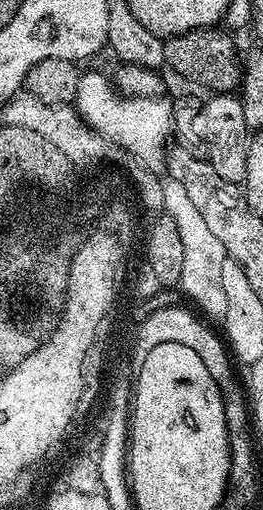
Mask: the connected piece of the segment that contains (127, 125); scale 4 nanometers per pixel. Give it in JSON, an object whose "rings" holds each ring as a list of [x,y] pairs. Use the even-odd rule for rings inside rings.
{"rings":[[[86,70],[80,75],[74,106],[80,117],[97,134],[106,140],[118,141],[118,146],[135,161],[160,174],[167,165],[168,138],[171,139],[173,97],[168,94],[150,97],[126,98],[120,95],[113,81],[96,70]]]}

